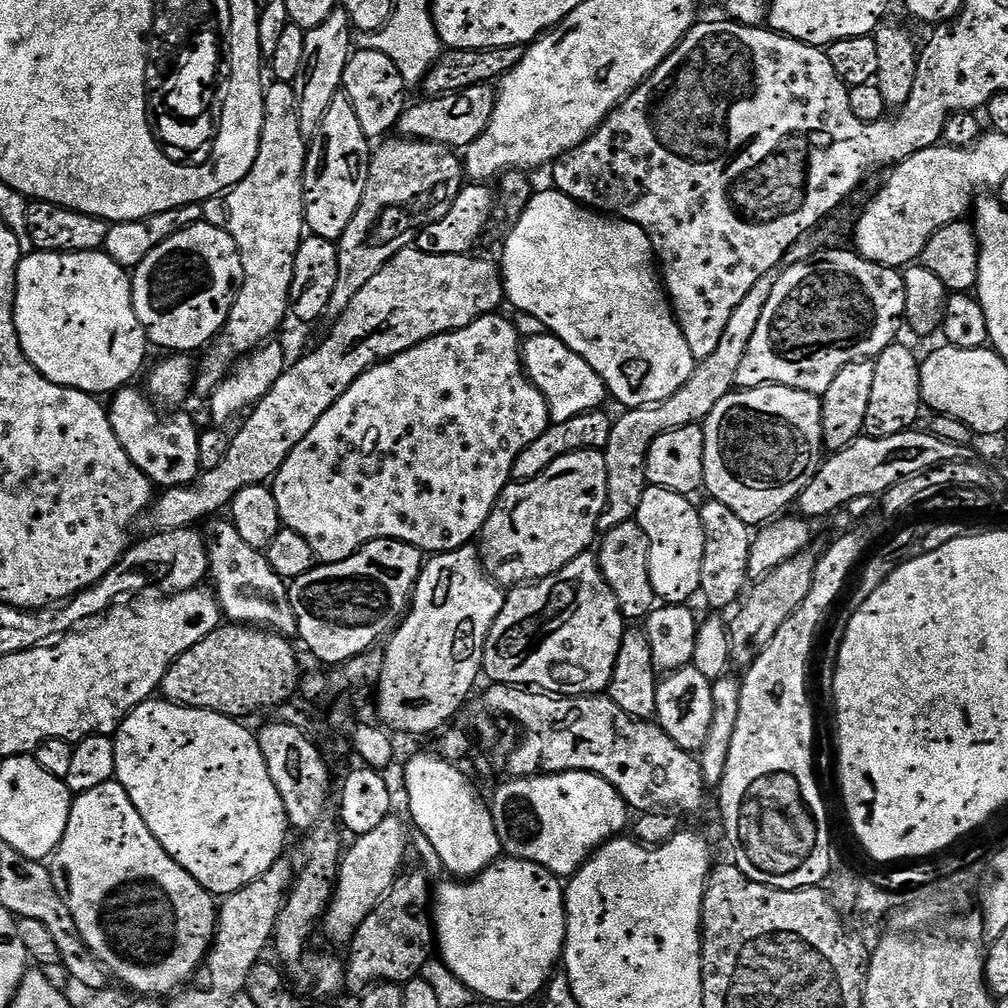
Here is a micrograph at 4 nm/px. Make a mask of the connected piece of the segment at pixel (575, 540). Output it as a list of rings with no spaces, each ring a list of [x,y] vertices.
[[[584,448],[555,459],[546,471],[534,479],[511,481],[497,498],[490,518],[478,537],[484,571],[497,584],[511,590],[521,584],[546,578],[589,551],[598,536],[598,518],[606,506],[607,475],[603,451]]]

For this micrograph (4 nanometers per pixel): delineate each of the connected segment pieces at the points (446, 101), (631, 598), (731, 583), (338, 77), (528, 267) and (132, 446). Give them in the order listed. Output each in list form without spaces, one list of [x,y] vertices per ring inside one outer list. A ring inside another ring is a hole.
[[[471,84],[469,88],[463,88],[457,92],[447,92],[444,96],[434,96],[424,98],[421,104],[405,107],[400,120],[397,122],[395,131],[401,137],[410,140],[425,140],[435,144],[445,144],[447,148],[453,150],[467,149],[468,145],[473,144],[475,140],[484,133],[486,126],[490,126],[490,118],[494,114],[496,105],[497,89],[492,84]]]
[[[628,520],[622,526],[614,526],[603,533],[599,544],[598,559],[602,578],[608,583],[610,590],[614,590],[620,613],[624,615],[625,621],[643,621],[652,613],[652,609],[657,607],[658,601],[654,586],[650,586],[650,546],[642,526],[635,520]]]
[[[711,498],[699,505],[700,521],[704,531],[704,553],[702,554],[702,574],[699,595],[712,608],[728,608],[745,595],[749,587],[748,567],[750,566],[750,546],[753,529],[730,506]],[[737,599],[737,600],[736,600]],[[736,600],[736,601],[735,601]]]
[[[337,6],[330,14],[330,18],[326,18],[326,22],[307,29],[304,37],[306,46],[302,53],[302,67],[298,70],[298,78],[292,81],[291,85],[296,95],[298,122],[302,128],[302,134],[305,138],[311,138],[316,135],[318,126],[326,115],[331,100],[334,99],[334,94],[342,91],[346,62],[354,51],[352,20],[342,6]]]
[[[549,190],[549,192],[537,191],[533,195],[528,205],[525,206],[524,212],[514,221],[511,228],[512,233],[509,234],[508,241],[504,244],[504,264],[502,263],[504,295],[507,303],[509,305],[512,303],[518,311],[533,316],[544,327],[541,329],[547,330],[551,335],[558,337],[563,344],[570,346],[574,354],[586,358],[586,362],[590,362],[590,366],[594,366],[596,373],[604,380],[604,385],[608,387],[609,397],[613,401],[616,399],[618,403],[624,404],[620,406],[625,409],[641,408],[647,404],[662,402],[670,398],[670,394],[678,394],[678,390],[686,386],[686,378],[690,378],[698,361],[694,358],[694,354],[690,354],[690,346],[682,334],[680,324],[672,314],[672,306],[668,293],[664,290],[661,273],[657,268],[658,261],[653,253],[652,243],[646,230],[642,230],[642,226],[585,208],[566,194]]]
[[[125,386],[111,393],[109,400],[112,401],[107,401],[110,426],[114,426],[118,442],[122,442],[126,454],[152,479],[157,489],[182,488],[185,484],[192,484],[202,471],[198,462],[201,429],[196,428],[184,410],[164,414],[160,420],[157,405],[141,389],[140,392],[136,386]]]

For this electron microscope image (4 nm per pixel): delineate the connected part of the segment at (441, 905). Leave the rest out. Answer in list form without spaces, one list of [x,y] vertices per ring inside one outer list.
[[[505,855],[499,860],[492,861],[486,870],[482,870],[477,876],[471,878],[452,878],[440,889],[434,892],[434,907],[430,915],[434,921],[434,944],[440,947],[439,959],[444,962],[449,971],[465,984],[473,997],[489,1000],[492,1004],[528,1004],[536,995],[547,989],[564,954],[564,939],[566,938],[566,906],[564,905],[565,885],[561,877],[555,876],[546,866],[538,866],[534,862],[519,860],[516,856]]]

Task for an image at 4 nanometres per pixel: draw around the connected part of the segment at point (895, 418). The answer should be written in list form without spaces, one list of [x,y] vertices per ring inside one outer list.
[[[903,342],[886,346],[874,357],[874,390],[870,394],[870,406],[866,409],[863,435],[870,438],[890,438],[894,434],[915,429],[920,416],[921,361]]]

